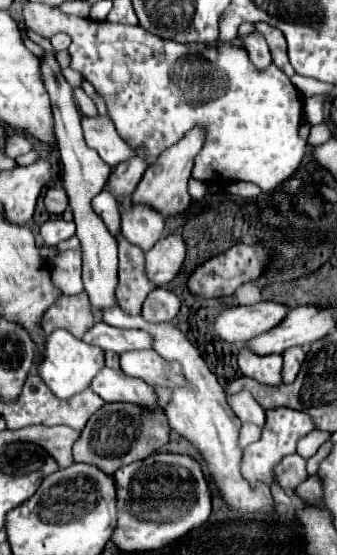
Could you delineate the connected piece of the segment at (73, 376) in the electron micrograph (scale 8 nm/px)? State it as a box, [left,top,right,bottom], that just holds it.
[37,328,105,398]

